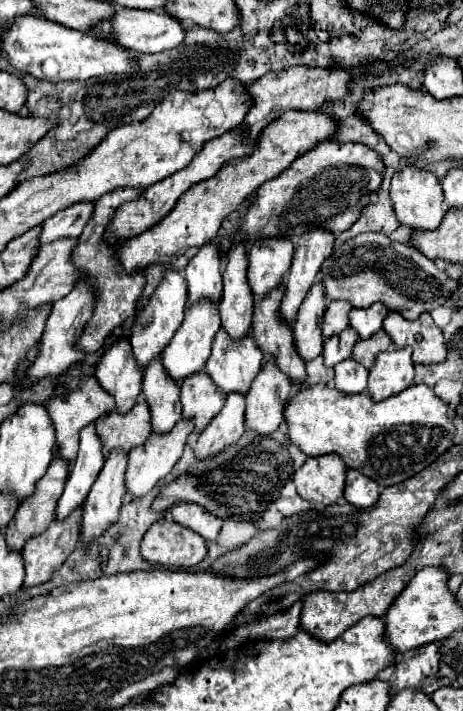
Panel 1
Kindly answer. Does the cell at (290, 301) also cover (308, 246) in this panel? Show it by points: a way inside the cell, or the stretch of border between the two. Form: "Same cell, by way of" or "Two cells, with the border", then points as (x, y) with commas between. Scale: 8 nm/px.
Same cell, by way of (307, 276)

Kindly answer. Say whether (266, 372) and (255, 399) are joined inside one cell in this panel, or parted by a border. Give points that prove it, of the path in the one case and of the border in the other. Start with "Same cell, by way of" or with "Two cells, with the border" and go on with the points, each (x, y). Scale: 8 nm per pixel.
Same cell, by way of (267, 388)

